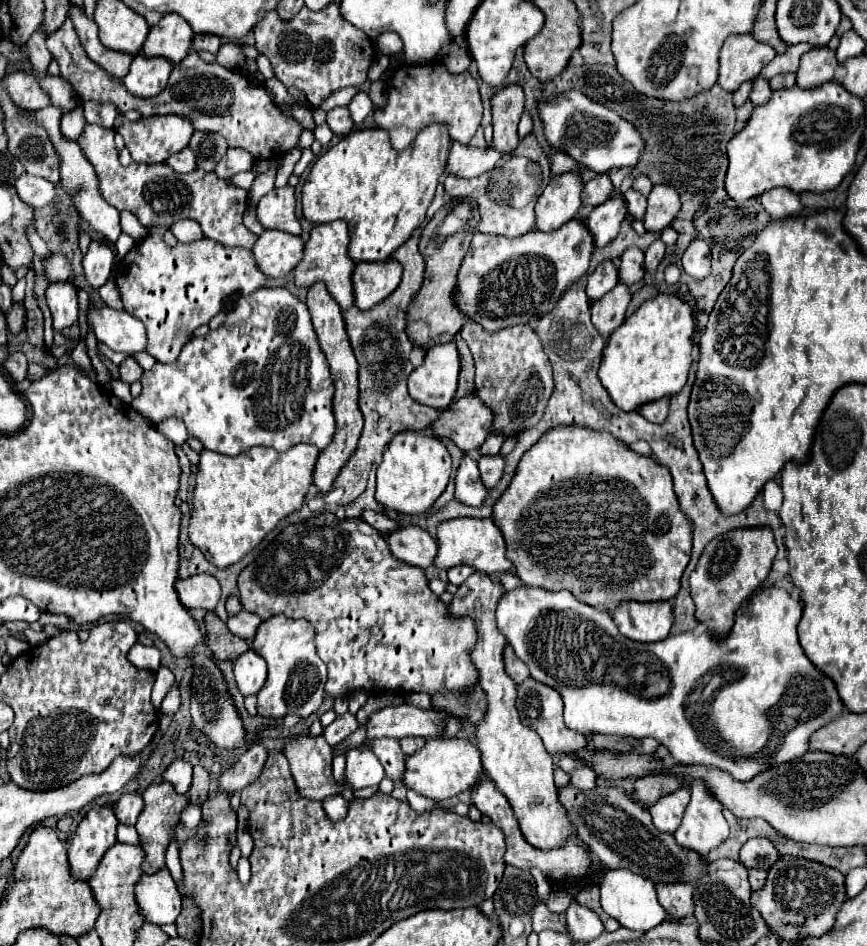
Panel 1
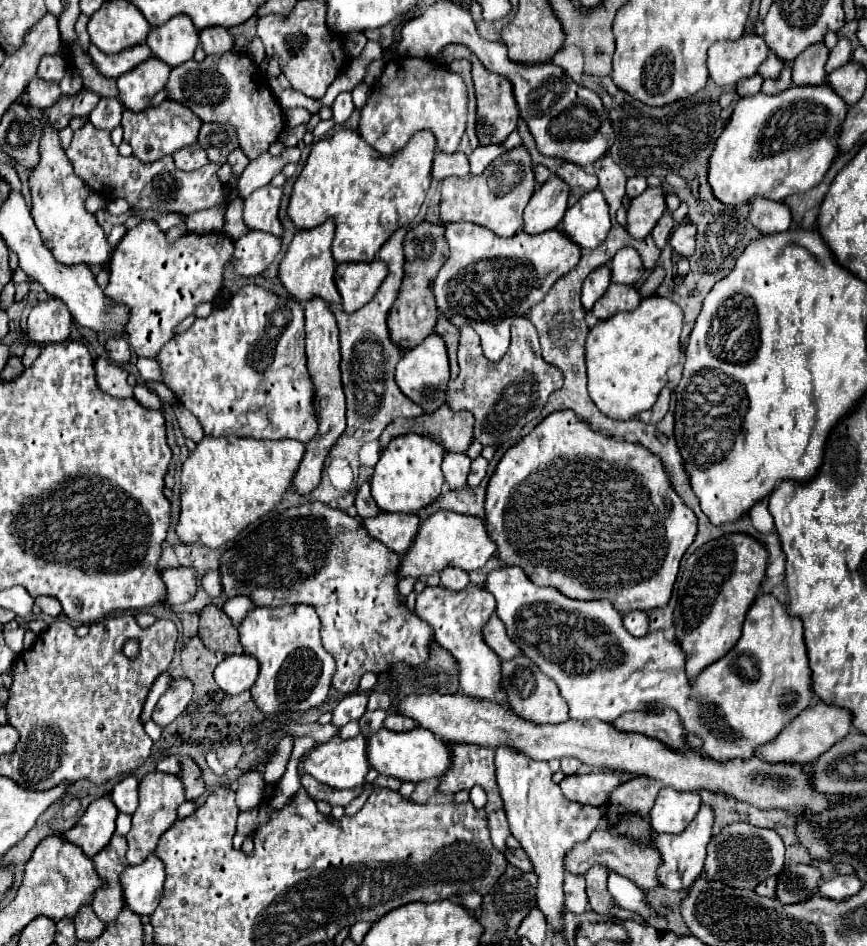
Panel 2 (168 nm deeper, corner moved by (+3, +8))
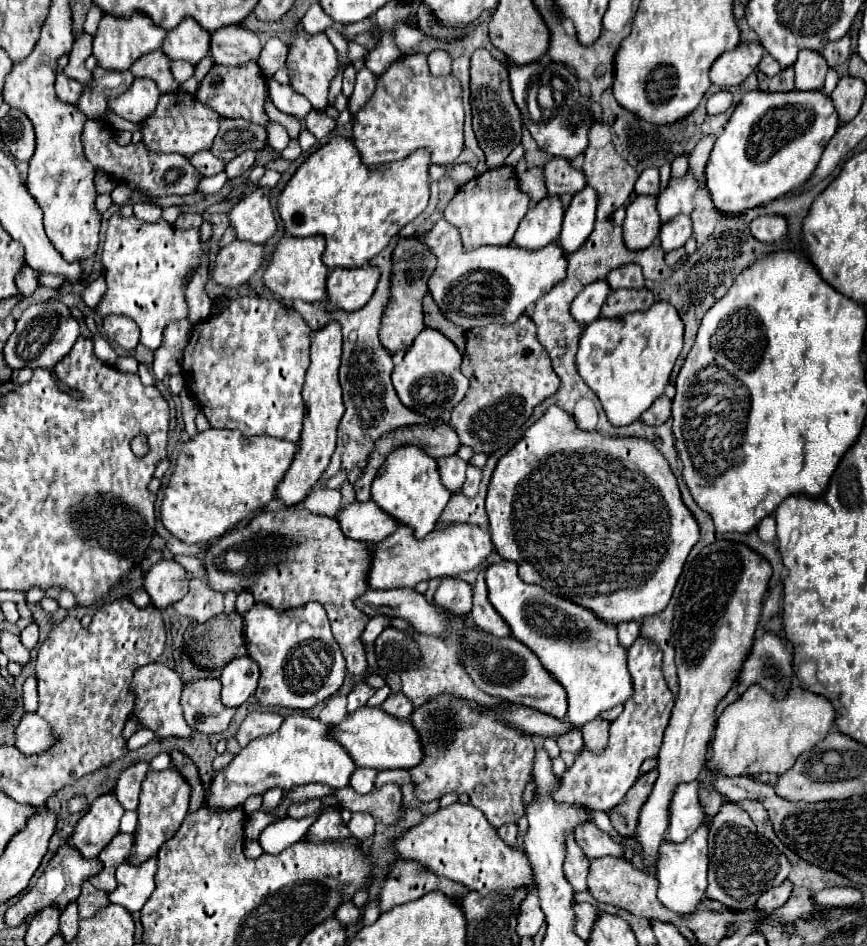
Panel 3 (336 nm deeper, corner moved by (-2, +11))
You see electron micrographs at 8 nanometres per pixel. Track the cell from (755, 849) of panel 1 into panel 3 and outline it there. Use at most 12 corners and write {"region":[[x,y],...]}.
{"region":[[725,802],[709,826],[707,898],[751,908],[789,858]]}

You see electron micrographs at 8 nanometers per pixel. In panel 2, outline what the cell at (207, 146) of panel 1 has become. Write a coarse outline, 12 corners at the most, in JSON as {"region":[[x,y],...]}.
{"region":[[204,123],[200,147],[214,163],[238,147],[232,125]]}

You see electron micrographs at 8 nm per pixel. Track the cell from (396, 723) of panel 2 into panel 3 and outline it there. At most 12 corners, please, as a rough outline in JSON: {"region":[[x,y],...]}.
{"region":[[401,692],[389,694],[381,710],[411,720],[415,708]]}

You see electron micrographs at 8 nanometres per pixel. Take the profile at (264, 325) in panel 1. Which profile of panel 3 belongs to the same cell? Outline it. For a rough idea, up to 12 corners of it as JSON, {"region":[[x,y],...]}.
{"region":[[241,296],[181,372],[211,428],[299,442],[311,328]]}

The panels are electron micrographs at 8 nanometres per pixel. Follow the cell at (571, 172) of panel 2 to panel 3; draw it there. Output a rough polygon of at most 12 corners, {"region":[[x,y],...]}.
{"region":[[565,158],[545,164],[551,196],[577,194],[587,186],[581,168]]}

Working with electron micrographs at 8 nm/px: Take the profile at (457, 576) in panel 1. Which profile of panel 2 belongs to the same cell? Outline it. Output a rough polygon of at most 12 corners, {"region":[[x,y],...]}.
{"region":[[446,567],[440,585],[450,591],[462,591],[468,585],[468,573]]}

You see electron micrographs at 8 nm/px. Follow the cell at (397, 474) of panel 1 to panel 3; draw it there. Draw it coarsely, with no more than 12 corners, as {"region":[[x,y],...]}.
{"region":[[405,444],[381,464],[373,502],[417,538],[451,492],[433,456]]}

